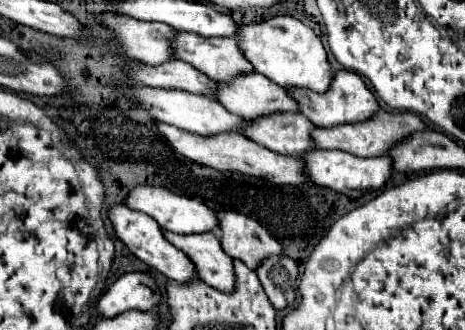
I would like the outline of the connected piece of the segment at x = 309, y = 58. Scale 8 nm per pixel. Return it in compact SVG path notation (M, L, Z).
M271 17L263 23L239 25L237 29L237 45L245 59L253 65L253 69L273 83L281 87L305 87L317 93L325 93L329 89L333 71L327 63L327 53L319 37L303 25L299 19L293 17Z

